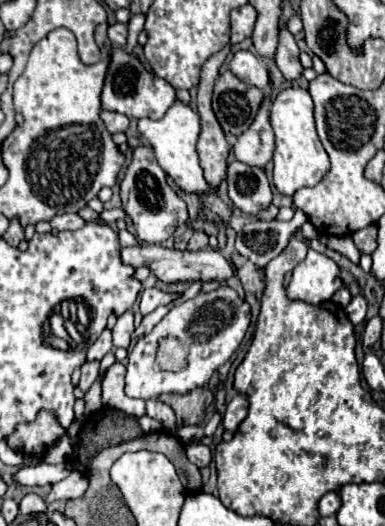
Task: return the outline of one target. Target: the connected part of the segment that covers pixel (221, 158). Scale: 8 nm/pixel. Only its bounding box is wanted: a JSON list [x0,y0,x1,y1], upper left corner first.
[197,44,231,188]

